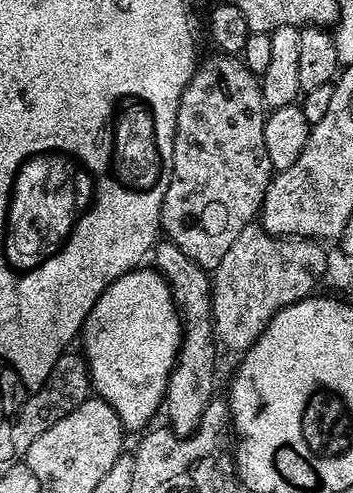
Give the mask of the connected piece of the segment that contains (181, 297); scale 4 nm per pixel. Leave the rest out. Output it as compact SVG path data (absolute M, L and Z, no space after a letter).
M170 242L156 243L153 249L154 267L163 273L171 288L171 296L179 309L183 321L183 343L175 358L175 369L167 379L165 397L166 423L176 436L191 436L205 414L205 406L216 399L215 392L215 348L217 340L213 335L211 319L212 277L208 269L197 266L193 258L185 258L181 250Z

